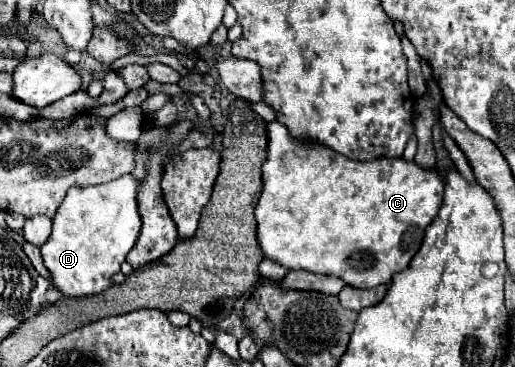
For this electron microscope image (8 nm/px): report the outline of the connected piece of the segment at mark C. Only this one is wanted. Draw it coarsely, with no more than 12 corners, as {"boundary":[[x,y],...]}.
{"boundary":[[267,122],[265,258],[361,290],[421,246],[443,182]]}

